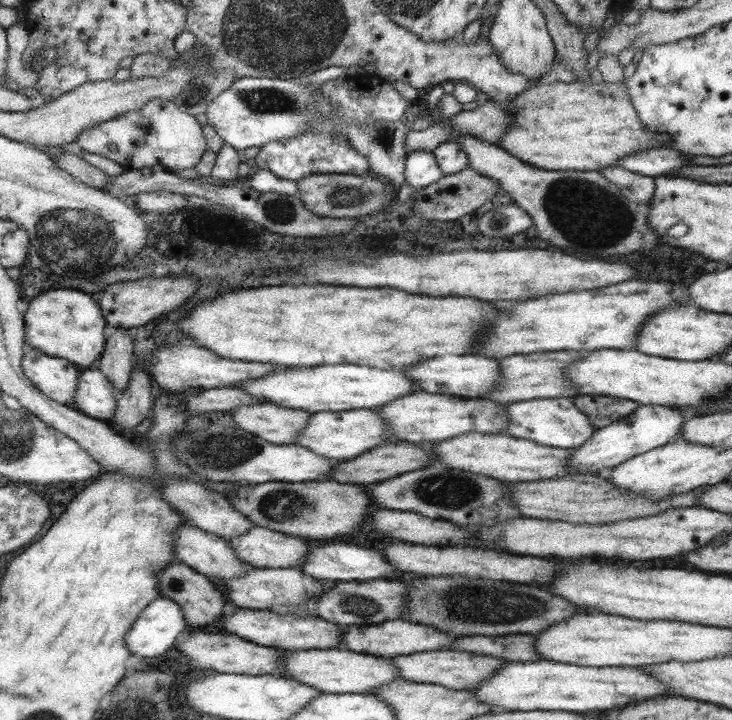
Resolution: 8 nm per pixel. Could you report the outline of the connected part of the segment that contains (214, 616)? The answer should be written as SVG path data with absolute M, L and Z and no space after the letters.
M171 562L167 563L163 569L157 571L157 580L159 580L159 591L161 598L172 599L180 606L184 612L184 618L187 620L187 626L193 630L205 630L215 626L215 621L221 619L223 615L223 598L221 594L213 588L213 584L207 580L203 574L195 572L185 563Z

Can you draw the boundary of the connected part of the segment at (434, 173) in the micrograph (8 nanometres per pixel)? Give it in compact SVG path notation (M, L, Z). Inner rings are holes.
M415 150L406 154L403 175L404 183L414 190L434 184L443 176L437 168L432 152L425 152L425 150Z

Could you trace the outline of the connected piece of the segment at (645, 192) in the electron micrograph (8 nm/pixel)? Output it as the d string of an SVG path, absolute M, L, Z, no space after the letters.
M619 167L604 168L599 172L609 183L616 186L625 187L631 190L631 195L635 194L634 202L639 204L649 204L651 196L654 194L655 183L652 177L641 176Z

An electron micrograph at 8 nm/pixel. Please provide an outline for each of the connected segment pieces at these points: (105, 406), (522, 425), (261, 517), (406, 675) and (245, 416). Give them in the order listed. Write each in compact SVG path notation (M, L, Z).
M98 368L79 371L77 392L73 397L77 411L81 411L89 418L108 422L115 415L117 396L115 388Z
M540 398L505 405L507 427L505 432L513 438L525 438L541 446L561 449L574 449L584 444L592 436L594 427L580 409L575 406L572 398Z
M333 480L246 483L231 491L227 499L254 526L301 539L307 538L305 541L310 543L351 534L359 530L361 522L365 520L365 494L361 488Z
M429 650L428 652L407 654L406 656L395 656L390 659L390 662L398 671L398 678L402 680L470 692L479 682L484 682L489 675L493 675L507 661L467 652Z
M257 403L230 410L231 420L248 431L275 444L295 444L297 433L305 427L309 412L281 407L273 403Z

